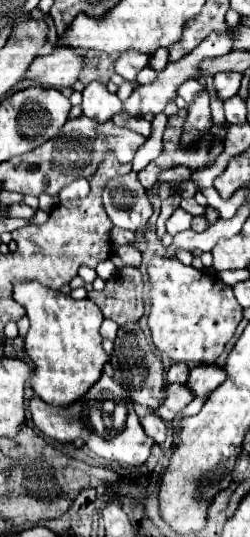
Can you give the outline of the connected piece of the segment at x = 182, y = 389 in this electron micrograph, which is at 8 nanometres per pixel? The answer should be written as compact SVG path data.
M168 385L166 393L168 397L156 409L156 415L160 415L164 421L172 421L194 399L194 393L186 385Z

